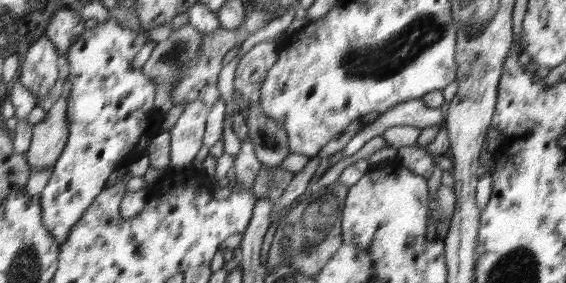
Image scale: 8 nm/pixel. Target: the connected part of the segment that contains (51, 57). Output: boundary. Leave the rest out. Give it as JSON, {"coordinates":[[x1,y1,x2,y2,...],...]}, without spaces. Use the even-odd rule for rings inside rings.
{"coordinates":[[45,36,32,44,20,68,19,82,35,94,38,101,44,99,54,87,63,68,56,46]]}

